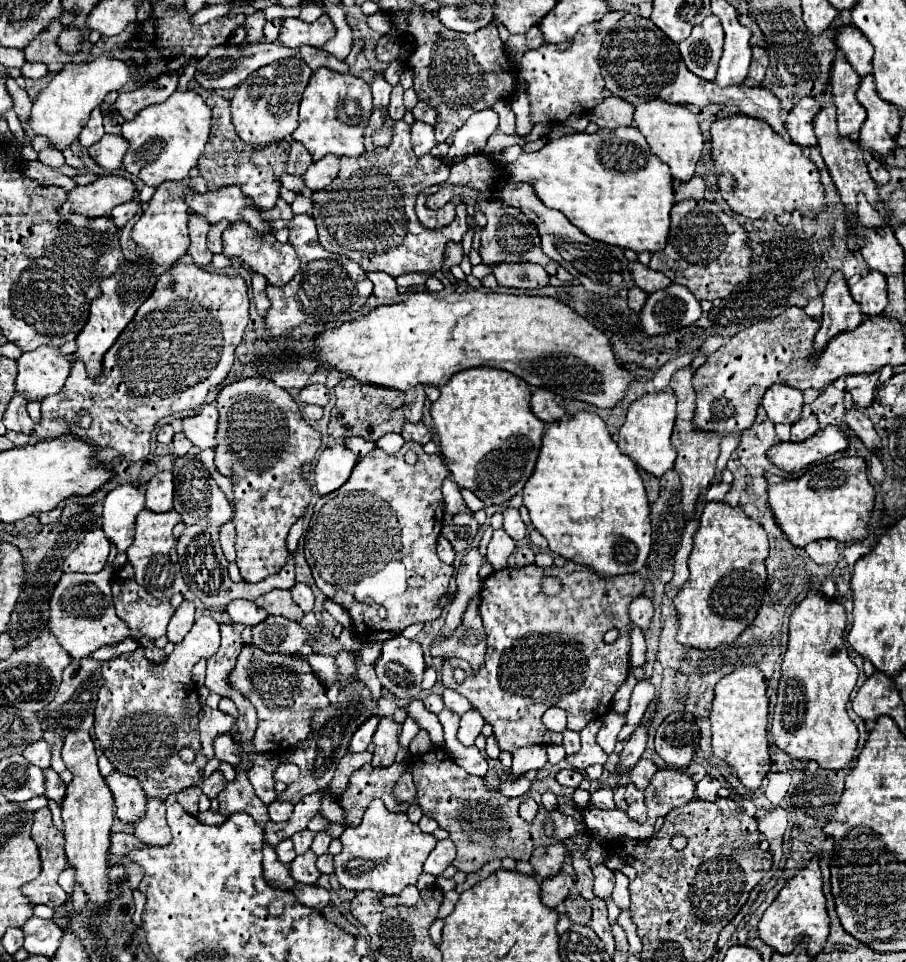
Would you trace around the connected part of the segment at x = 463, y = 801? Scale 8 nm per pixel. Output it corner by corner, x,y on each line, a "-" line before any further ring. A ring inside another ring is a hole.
432,748
430,752
418,756
416,760
410,760
410,764
412,764
412,776
418,792
416,800
426,816
434,818
440,824
440,828
448,830
458,850
456,860
452,864
462,872
468,872
468,874
476,872
494,858
502,860
510,856
514,860
530,860
530,854
538,846
564,842
568,838
574,838
578,832
590,834
584,820
566,816
560,810
546,812
540,802
540,794
534,790
530,790
526,796
532,796
538,802
540,810
532,822
522,820
518,814
518,806
526,796
506,798
494,790
488,790
484,778
468,774
464,768
452,762
452,758
442,748
-
546,816
550,816
556,824
556,834
552,838
548,838
542,830
542,822

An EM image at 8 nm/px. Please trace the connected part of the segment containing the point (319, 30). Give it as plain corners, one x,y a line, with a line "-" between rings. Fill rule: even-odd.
322,14
312,24
304,22
300,18
286,18
282,22
278,40
288,48
298,48
302,44
310,44
310,46
322,48
324,42
328,42
332,38
332,34
336,34
334,30
336,28
332,26
332,20
328,18
328,14

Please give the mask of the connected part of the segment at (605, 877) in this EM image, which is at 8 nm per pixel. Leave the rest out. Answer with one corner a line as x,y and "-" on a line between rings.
604,864
592,868
592,872
594,872
594,896
608,900
614,890
614,872

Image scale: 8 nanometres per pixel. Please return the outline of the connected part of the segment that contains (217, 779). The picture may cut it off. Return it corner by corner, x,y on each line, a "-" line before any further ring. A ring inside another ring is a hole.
216,770
210,778
206,778
206,780
202,782
202,792
212,800
212,798
216,798
216,796
222,792
224,784
226,784
226,780
224,780
222,772
220,772
220,770

